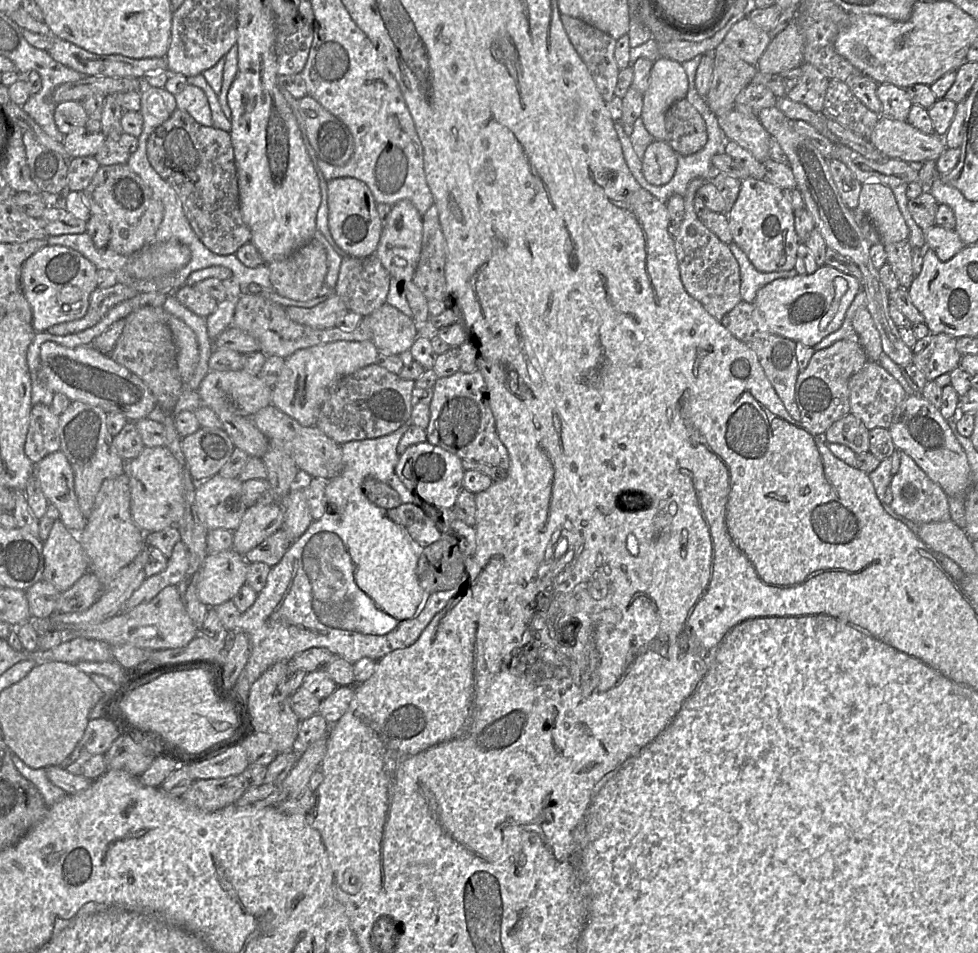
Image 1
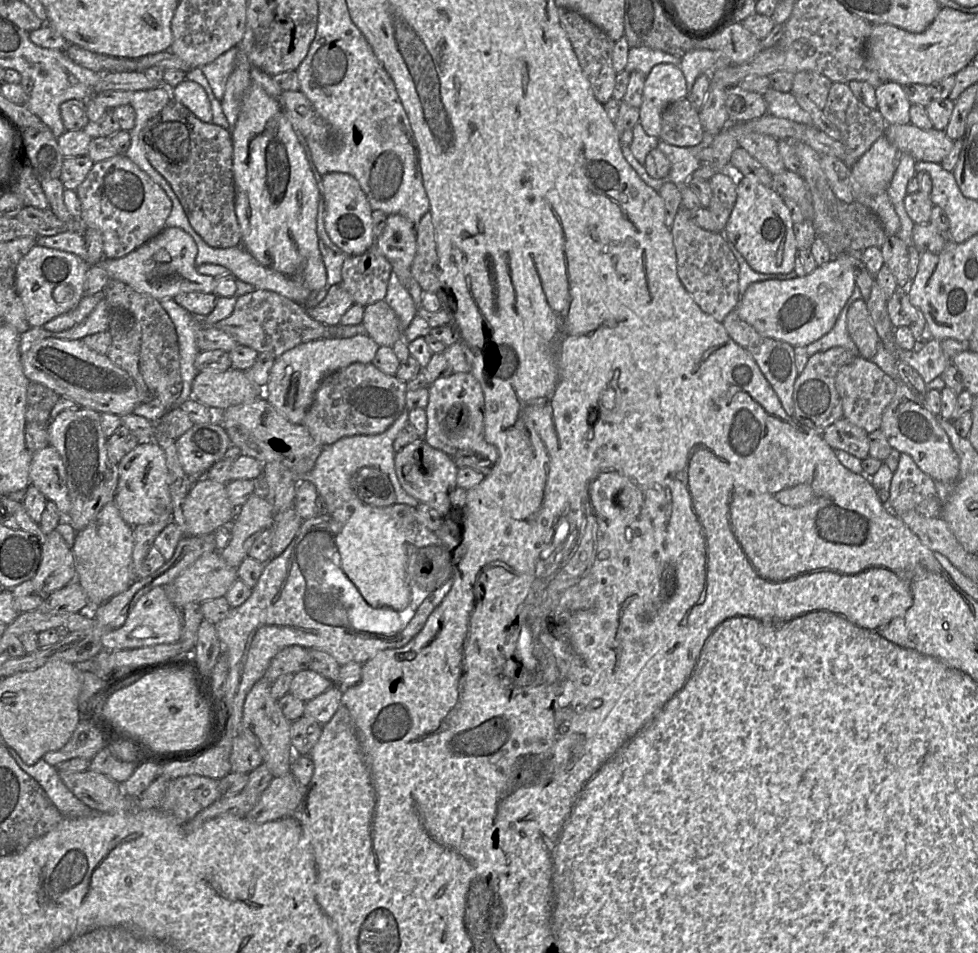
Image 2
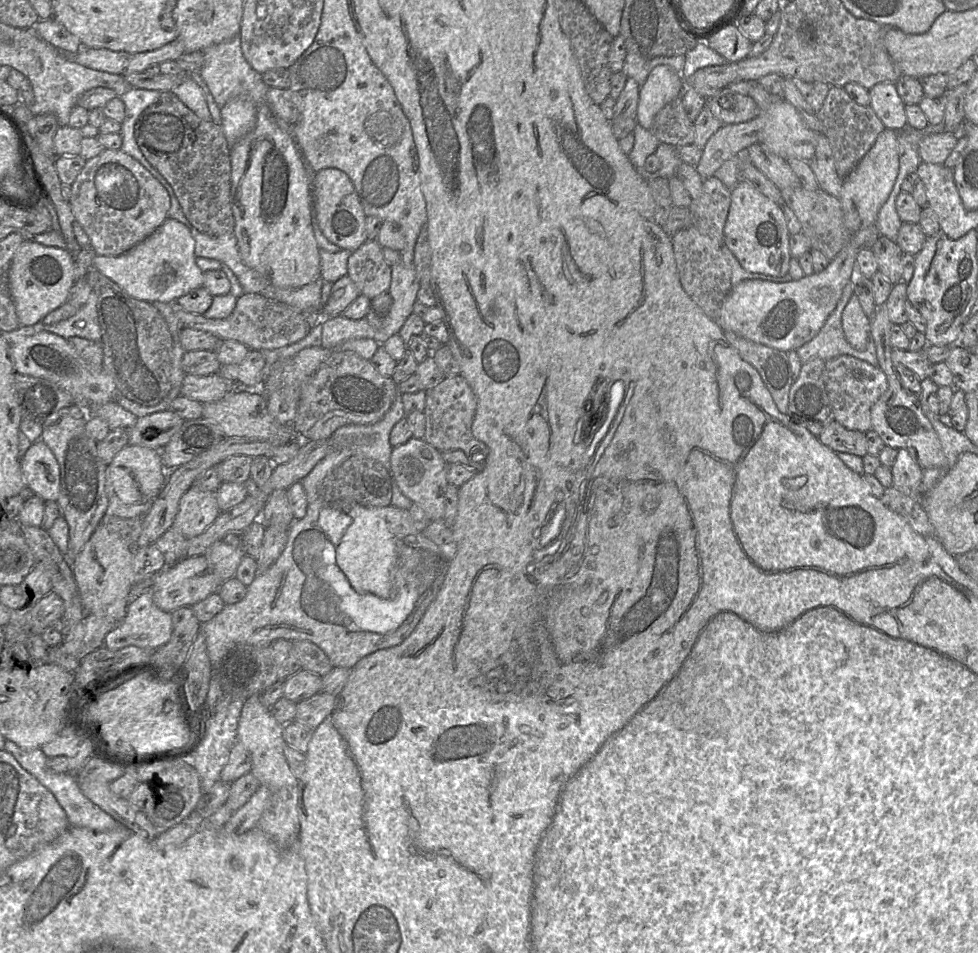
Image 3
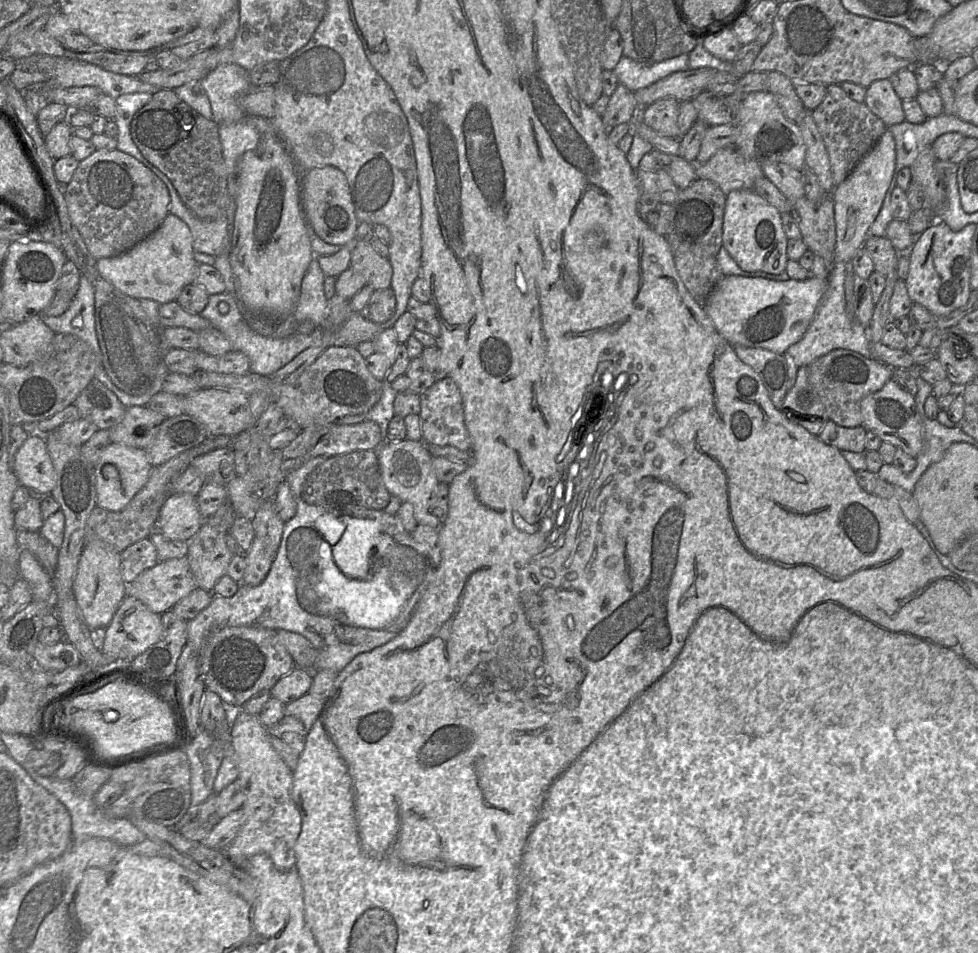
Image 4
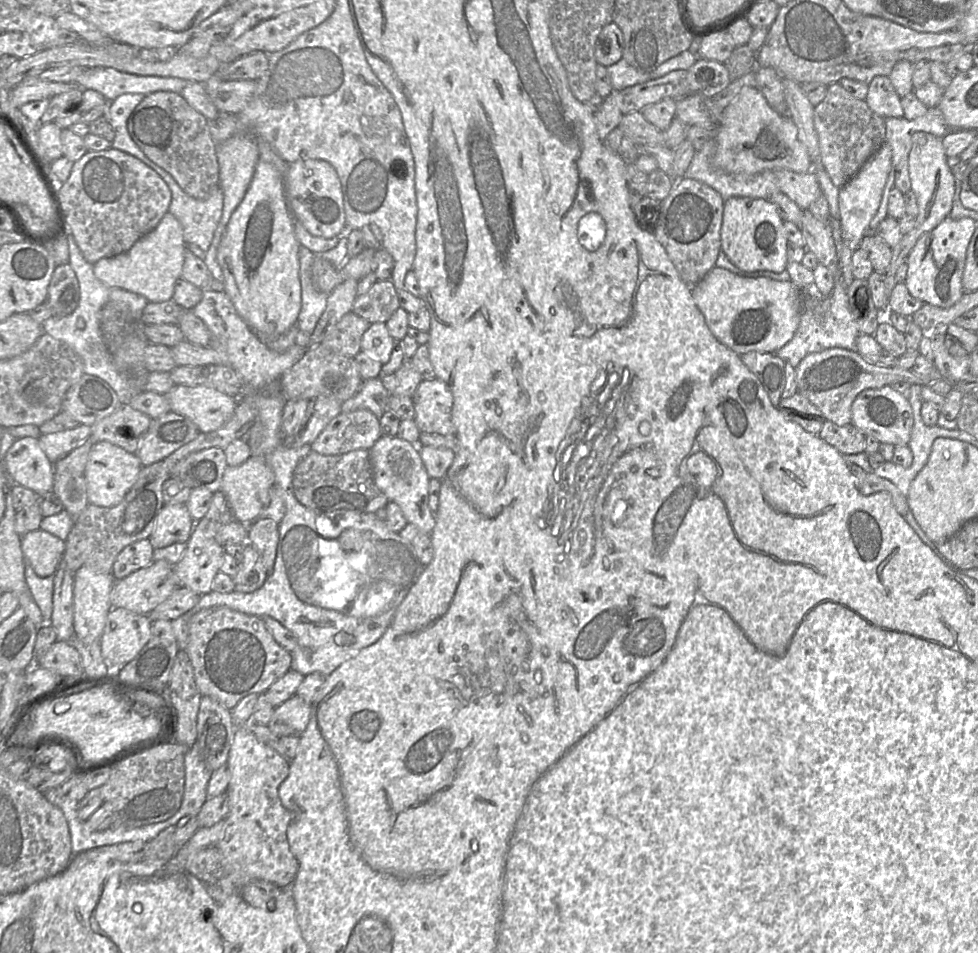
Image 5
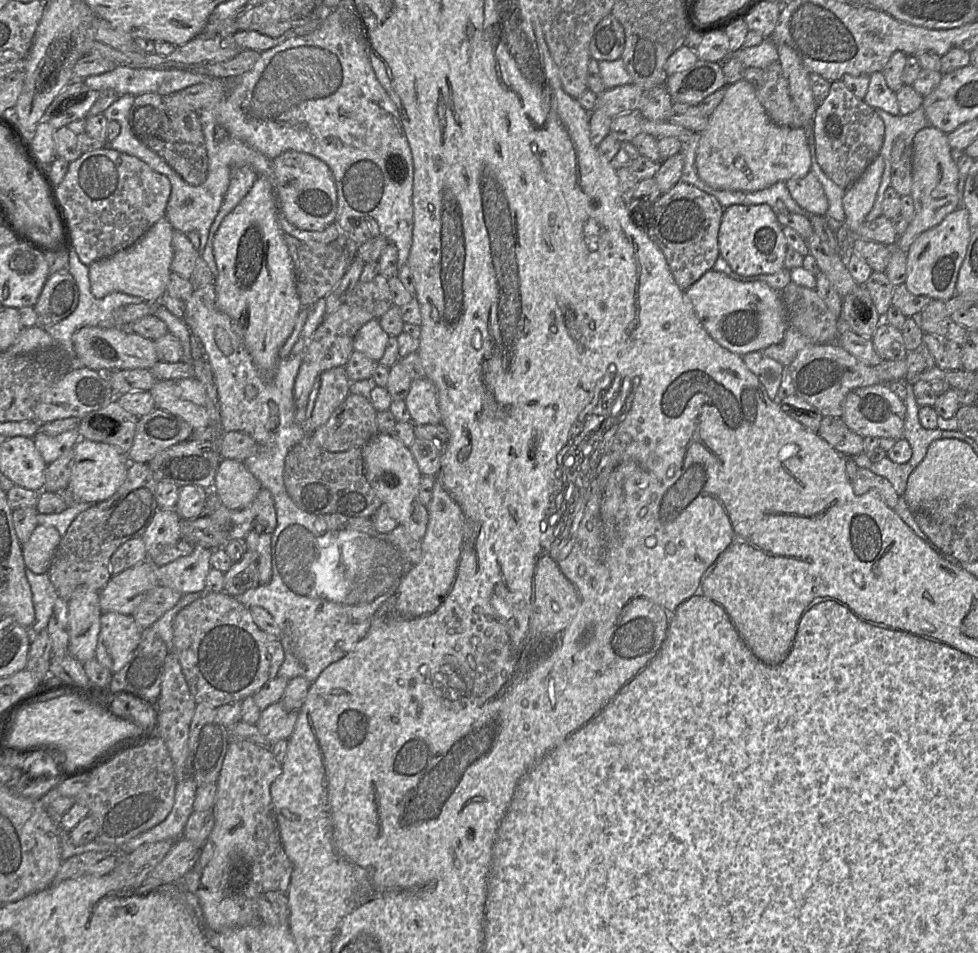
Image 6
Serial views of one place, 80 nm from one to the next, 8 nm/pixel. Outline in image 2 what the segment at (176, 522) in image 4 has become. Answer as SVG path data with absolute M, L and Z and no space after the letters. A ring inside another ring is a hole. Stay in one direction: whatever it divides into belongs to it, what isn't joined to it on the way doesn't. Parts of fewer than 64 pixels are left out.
M202 477L194 482L182 509L186 533L196 536L214 533L220 527L229 527L239 508L231 503L226 484Z

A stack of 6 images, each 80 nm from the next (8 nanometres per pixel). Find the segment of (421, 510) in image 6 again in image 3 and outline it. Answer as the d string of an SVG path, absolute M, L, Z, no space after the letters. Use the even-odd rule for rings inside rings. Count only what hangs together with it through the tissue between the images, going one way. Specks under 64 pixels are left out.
M411 438L393 447L390 456L391 477L400 491L413 503L419 505L431 521L443 519L445 504L443 491L447 481L447 463L442 453L424 439Z

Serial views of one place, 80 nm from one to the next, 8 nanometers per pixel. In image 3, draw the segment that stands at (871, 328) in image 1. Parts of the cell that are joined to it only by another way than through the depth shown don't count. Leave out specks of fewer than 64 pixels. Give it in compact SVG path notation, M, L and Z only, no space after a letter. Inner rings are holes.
M855 293L842 313L842 328L848 343L858 351L864 351L870 340L871 323Z

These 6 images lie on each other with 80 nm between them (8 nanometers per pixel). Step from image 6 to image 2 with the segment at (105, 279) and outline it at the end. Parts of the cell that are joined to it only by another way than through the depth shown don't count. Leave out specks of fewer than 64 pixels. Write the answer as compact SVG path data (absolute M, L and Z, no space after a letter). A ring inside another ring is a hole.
M165 227L158 235L126 256L118 259L104 257L96 266L104 269L110 279L120 281L158 301L173 299L181 293L213 293L214 277L198 273L195 265L196 254L197 246L188 233L178 227Z

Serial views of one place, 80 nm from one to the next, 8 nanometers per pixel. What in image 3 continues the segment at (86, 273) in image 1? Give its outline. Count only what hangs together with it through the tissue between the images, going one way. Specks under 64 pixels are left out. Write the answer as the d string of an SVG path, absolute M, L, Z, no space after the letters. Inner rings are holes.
M24 240L12 258L8 282L20 325L35 325L67 300L69 291L76 282L74 254L67 249Z

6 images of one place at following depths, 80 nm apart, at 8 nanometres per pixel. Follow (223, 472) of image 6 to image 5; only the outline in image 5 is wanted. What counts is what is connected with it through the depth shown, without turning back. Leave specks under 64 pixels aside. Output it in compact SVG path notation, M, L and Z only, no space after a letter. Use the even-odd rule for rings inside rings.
M251 456L239 466L227 466L221 483L221 492L225 495L235 520L250 524L265 510L270 502L270 490L275 486L275 476L261 456Z

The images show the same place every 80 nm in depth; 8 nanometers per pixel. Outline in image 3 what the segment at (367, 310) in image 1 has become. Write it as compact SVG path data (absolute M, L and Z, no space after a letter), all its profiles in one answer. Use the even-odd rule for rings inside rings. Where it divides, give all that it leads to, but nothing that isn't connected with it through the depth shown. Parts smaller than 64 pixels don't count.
M377 240L364 242L348 258L347 275L356 284L360 294L370 300L388 292L391 270Z

